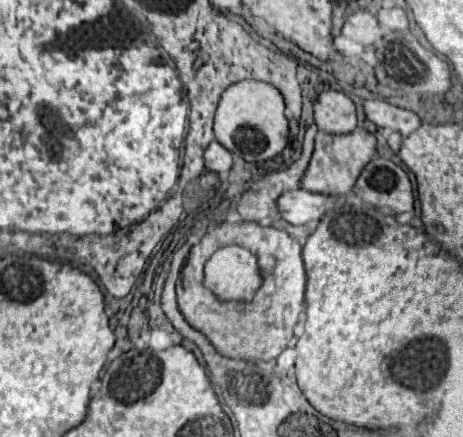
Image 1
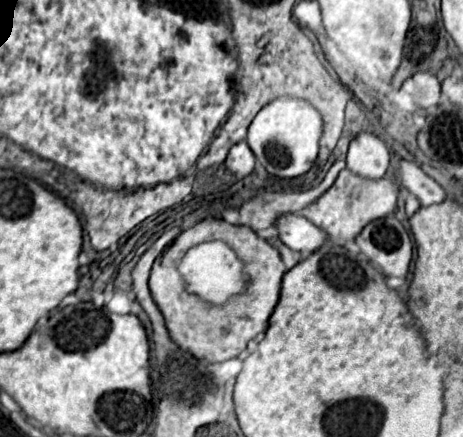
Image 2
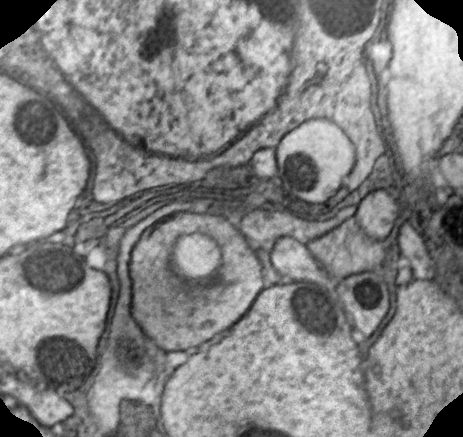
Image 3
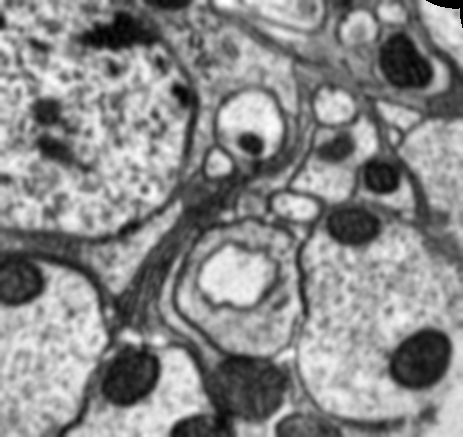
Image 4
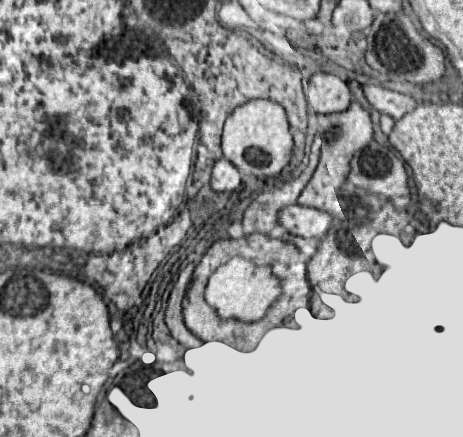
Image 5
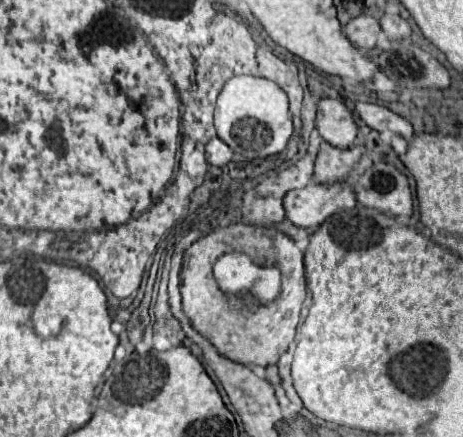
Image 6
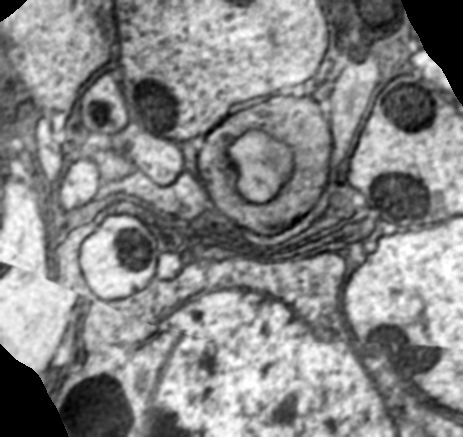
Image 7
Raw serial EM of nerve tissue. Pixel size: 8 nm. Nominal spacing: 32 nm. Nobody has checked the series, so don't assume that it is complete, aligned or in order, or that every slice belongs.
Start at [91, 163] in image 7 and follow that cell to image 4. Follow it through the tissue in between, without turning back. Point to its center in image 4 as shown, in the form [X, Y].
[332, 107]

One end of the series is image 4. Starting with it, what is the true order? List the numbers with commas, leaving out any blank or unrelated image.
4, 5, 2, 1, 3, 6, 7

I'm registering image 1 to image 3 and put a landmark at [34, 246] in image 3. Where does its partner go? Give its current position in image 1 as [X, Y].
[106, 374]

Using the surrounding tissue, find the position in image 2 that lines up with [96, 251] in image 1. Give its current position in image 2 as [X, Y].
[94, 198]

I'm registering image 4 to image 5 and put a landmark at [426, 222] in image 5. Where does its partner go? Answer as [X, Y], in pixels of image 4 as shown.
[433, 236]

